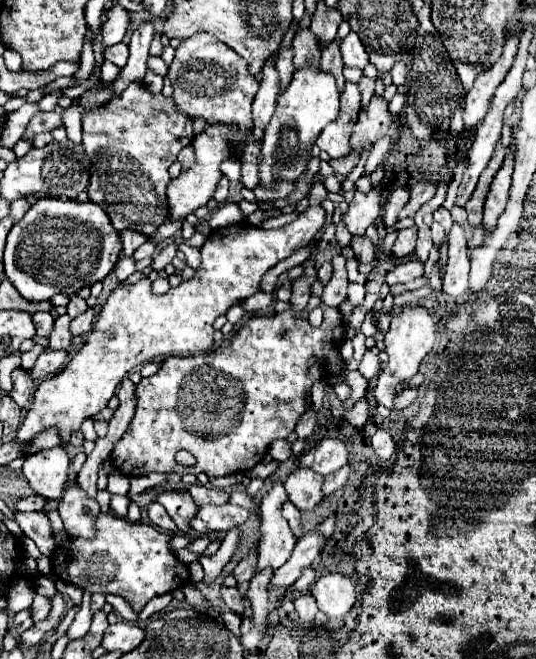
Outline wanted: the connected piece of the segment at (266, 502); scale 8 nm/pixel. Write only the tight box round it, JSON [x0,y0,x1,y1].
[258,481,296,569]

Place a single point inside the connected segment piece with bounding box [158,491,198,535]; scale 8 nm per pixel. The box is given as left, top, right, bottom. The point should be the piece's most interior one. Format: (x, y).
(179, 504)

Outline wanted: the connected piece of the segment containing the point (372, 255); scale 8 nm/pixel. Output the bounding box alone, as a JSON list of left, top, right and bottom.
[352,237,376,263]

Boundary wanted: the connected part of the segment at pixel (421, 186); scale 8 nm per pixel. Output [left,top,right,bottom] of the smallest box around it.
[398,181,436,221]

